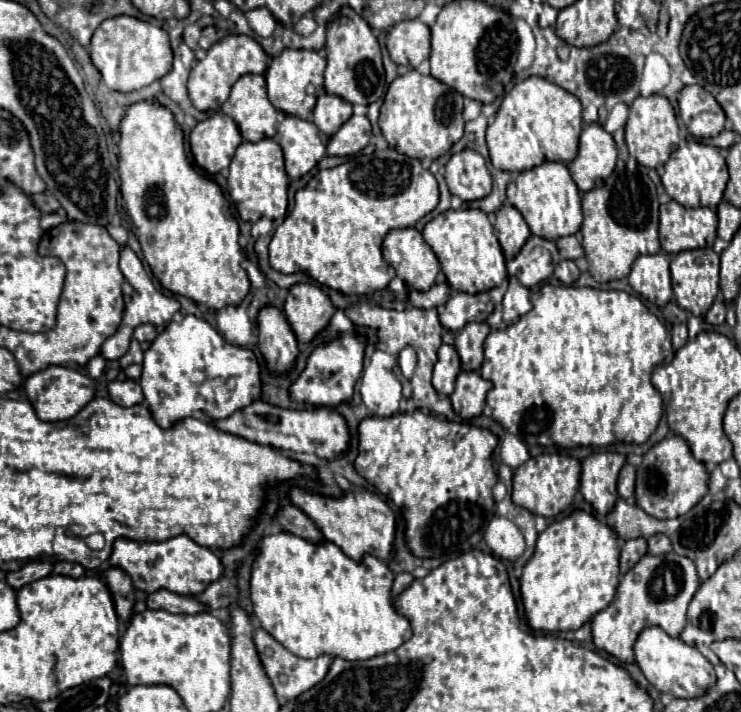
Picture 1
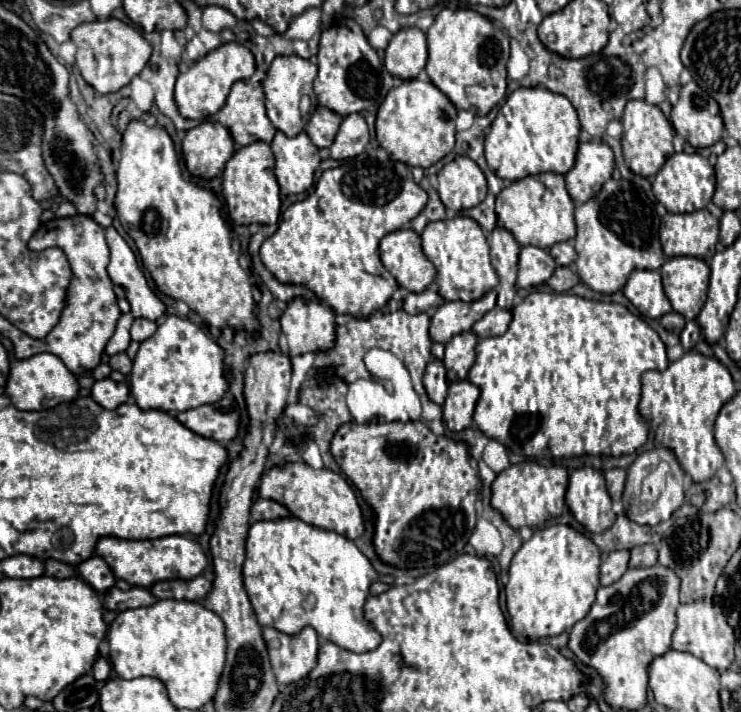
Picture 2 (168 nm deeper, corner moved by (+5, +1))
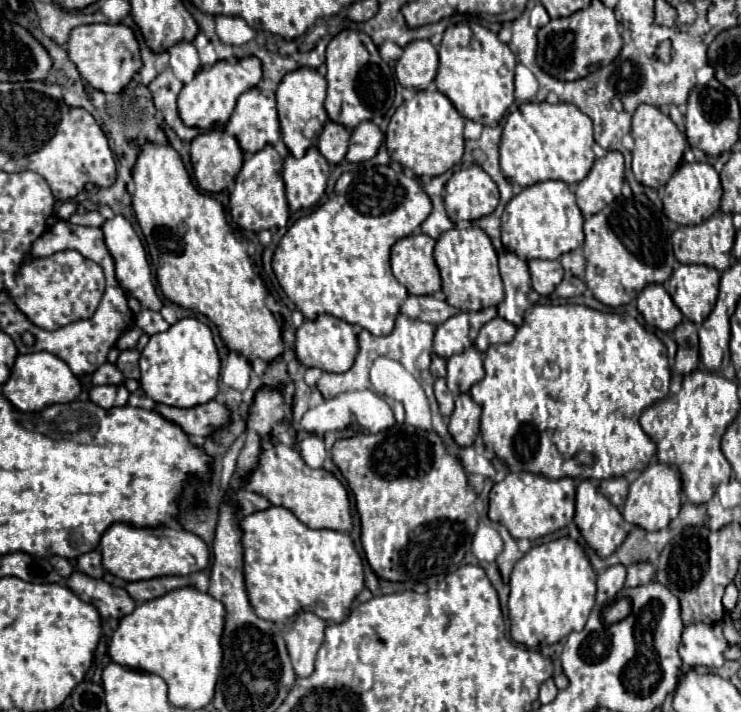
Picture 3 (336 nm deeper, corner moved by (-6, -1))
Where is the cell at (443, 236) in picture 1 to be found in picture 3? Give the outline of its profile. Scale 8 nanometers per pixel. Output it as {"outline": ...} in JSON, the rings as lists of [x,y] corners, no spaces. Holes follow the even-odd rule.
{"outline":[[[479,227],[467,229],[449,229],[445,231],[435,245],[435,263],[443,277],[443,291],[447,303],[457,307],[459,311],[475,311],[491,305],[499,305],[503,301],[503,283],[497,267],[497,253],[489,235]]]}

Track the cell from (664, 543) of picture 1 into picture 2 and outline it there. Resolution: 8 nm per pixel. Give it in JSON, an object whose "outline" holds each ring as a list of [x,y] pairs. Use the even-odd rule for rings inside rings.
{"outline":[[[640,545],[640,547],[634,547],[630,551],[630,561],[628,561],[628,567],[652,567],[656,565],[656,549],[654,545]]]}

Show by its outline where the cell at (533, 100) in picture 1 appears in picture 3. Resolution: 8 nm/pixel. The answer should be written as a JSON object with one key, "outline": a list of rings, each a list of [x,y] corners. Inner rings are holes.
{"outline":[[[523,103],[509,117],[503,127],[499,143],[499,165],[503,175],[529,187],[539,181],[559,179],[569,185],[579,183],[595,161],[593,153],[593,123],[571,103]]]}

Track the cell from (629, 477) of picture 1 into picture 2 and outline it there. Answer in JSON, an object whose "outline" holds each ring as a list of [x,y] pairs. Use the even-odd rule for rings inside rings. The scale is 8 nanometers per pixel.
{"outline":[[[610,469],[604,473],[604,479],[606,479],[610,499],[620,501],[622,491],[624,491],[624,483],[626,483],[626,471],[624,469]]]}

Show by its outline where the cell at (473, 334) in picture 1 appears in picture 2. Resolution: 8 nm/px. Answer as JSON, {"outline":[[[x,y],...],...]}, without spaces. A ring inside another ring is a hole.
{"outline":[[[472,331],[460,333],[446,343],[446,353],[444,353],[442,363],[444,363],[450,383],[466,379],[466,375],[476,359],[476,353],[474,353],[476,343],[478,343],[478,337]]]}

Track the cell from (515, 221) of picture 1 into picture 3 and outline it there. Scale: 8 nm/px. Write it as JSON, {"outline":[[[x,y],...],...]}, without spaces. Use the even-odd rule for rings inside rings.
{"outline":[[[503,251],[499,257],[499,271],[505,285],[505,301],[497,307],[499,317],[519,327],[523,323],[525,309],[535,305],[539,299],[539,295],[531,287],[527,261],[511,251]]]}

